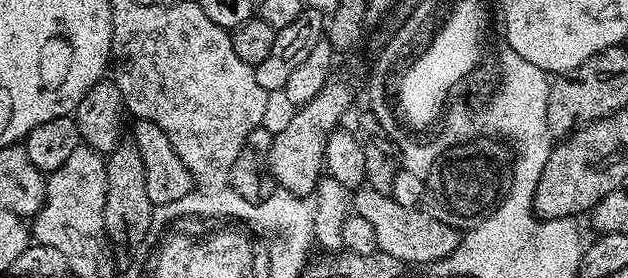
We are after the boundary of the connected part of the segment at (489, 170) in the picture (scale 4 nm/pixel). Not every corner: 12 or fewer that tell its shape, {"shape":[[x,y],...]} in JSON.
{"shape":[[497,140],[462,142],[425,182],[429,217],[469,232],[513,181]]}

